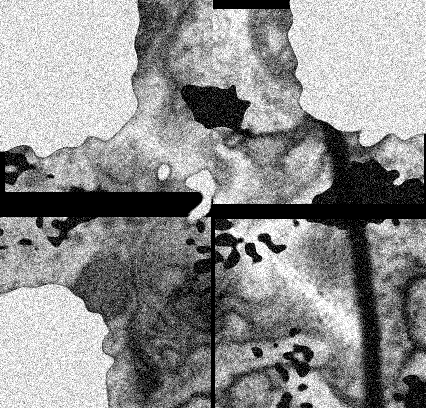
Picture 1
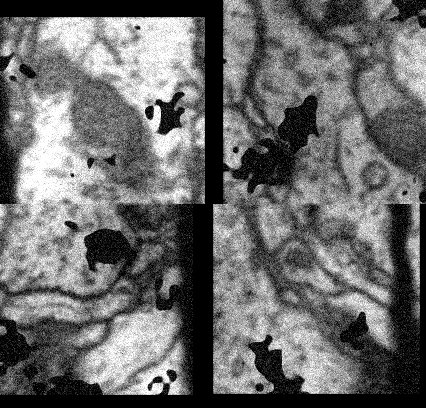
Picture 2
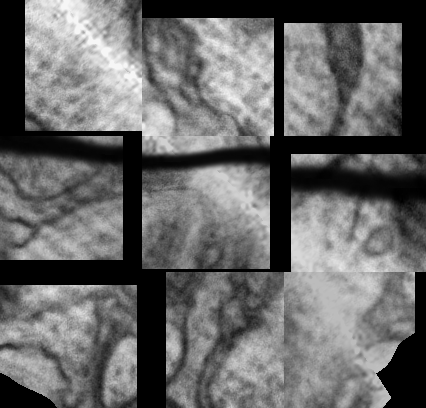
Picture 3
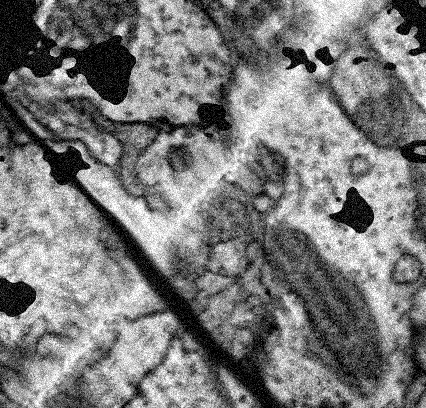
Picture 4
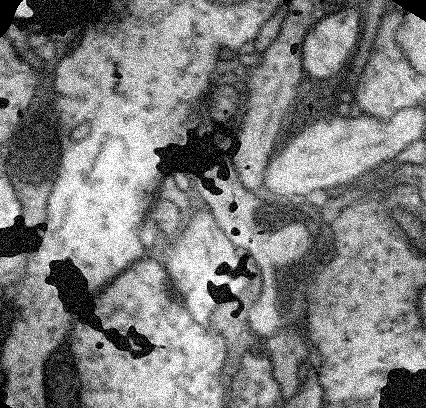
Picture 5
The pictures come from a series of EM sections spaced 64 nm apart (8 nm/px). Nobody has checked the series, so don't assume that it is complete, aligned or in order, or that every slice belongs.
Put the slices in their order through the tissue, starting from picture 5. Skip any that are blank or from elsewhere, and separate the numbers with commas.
5, 3, 2, 4, 1

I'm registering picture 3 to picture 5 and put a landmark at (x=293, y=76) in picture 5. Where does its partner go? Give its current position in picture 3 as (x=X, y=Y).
(x=192, y=314)

